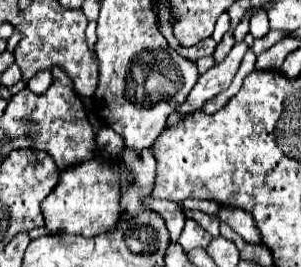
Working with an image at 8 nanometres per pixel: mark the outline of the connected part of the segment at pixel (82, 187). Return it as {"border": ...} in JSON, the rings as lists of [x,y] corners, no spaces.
{"border":[[[100,160],[82,162],[82,166],[74,166],[60,174],[58,186],[44,198],[42,214],[44,226],[50,234],[78,234],[78,236],[96,236],[100,232],[108,232],[120,218],[120,178],[116,164],[104,164]]]}

